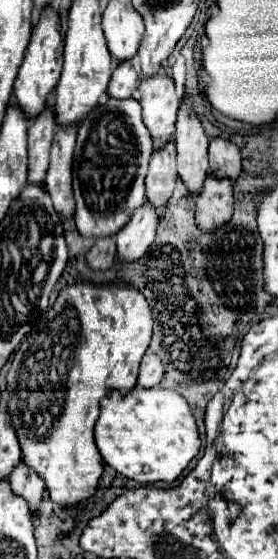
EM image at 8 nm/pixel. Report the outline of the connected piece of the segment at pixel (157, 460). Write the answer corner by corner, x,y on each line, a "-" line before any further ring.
136,387
134,391
126,393
124,397
120,393
110,393
100,403
102,403
102,411
100,411
100,417
98,417
96,429
94,429
96,445
98,445
98,451
104,457
104,461
112,469
122,473
124,477
134,479
142,485
158,483
158,481
174,483
182,475
182,471
190,465
190,461
198,455
202,443
200,443
194,415
192,415
188,403
184,401
184,397
180,393
176,393
174,389
162,389
162,387
140,389
140,387

